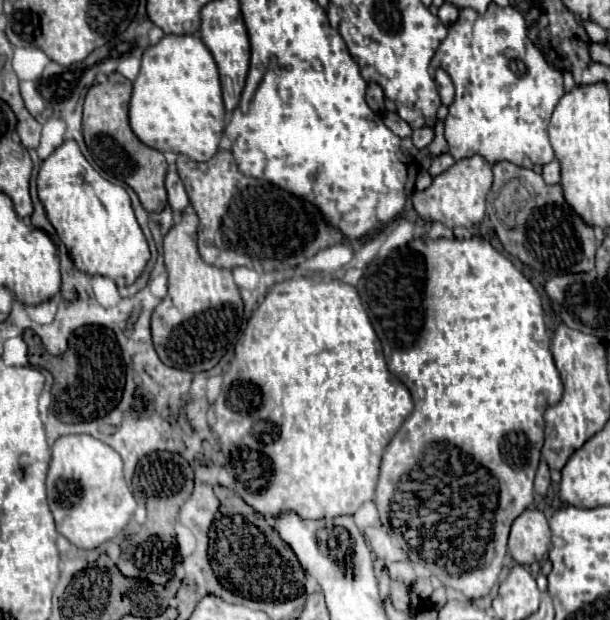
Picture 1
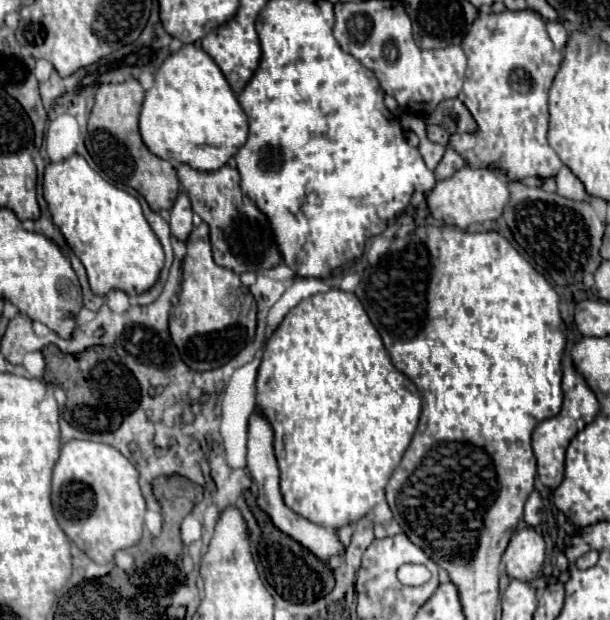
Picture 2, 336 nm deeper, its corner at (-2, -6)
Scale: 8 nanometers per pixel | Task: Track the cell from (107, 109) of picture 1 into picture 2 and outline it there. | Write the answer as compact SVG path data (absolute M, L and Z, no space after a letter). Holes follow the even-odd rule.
M136 79L124 83L100 85L96 93L96 103L88 119L88 151L100 173L110 183L128 185L136 189L146 199L152 211L162 211L172 207L180 183L172 163L150 153L140 139L138 115L142 101L144 101L144 89Z

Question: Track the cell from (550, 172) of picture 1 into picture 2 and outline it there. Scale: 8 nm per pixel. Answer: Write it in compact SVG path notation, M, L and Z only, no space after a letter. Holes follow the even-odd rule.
M564 165L558 175L554 177L556 179L556 193L566 197L566 199L576 199L576 201L584 201L588 199L586 191L584 191L584 185L578 181L578 177Z

